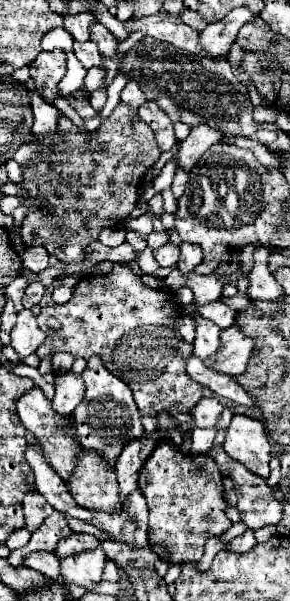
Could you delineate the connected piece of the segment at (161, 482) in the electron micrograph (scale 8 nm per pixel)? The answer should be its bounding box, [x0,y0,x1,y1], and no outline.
[138,440,232,562]

